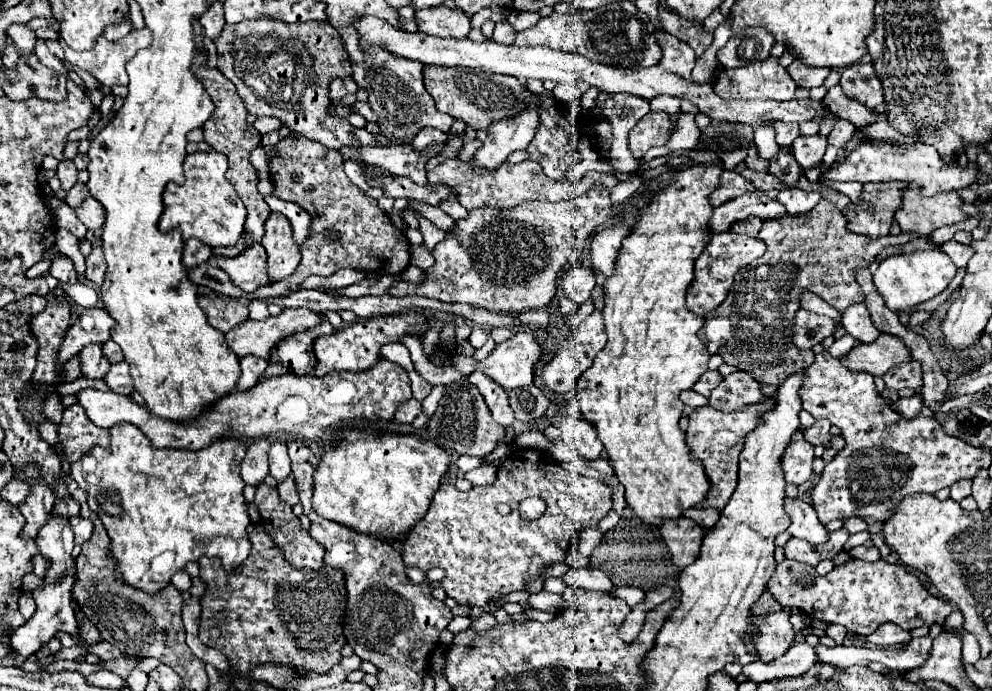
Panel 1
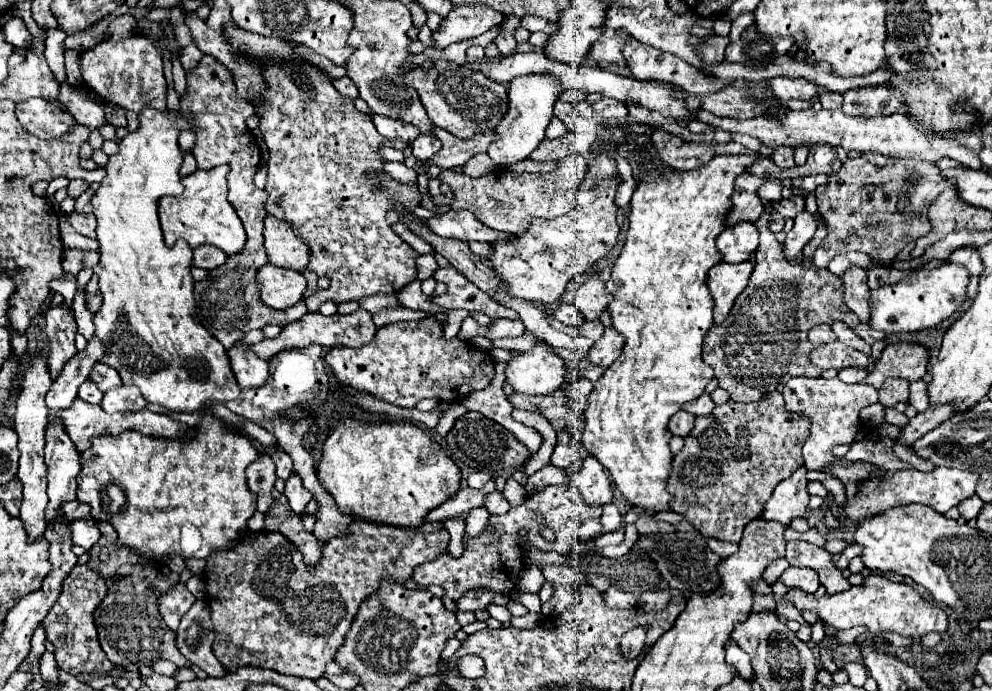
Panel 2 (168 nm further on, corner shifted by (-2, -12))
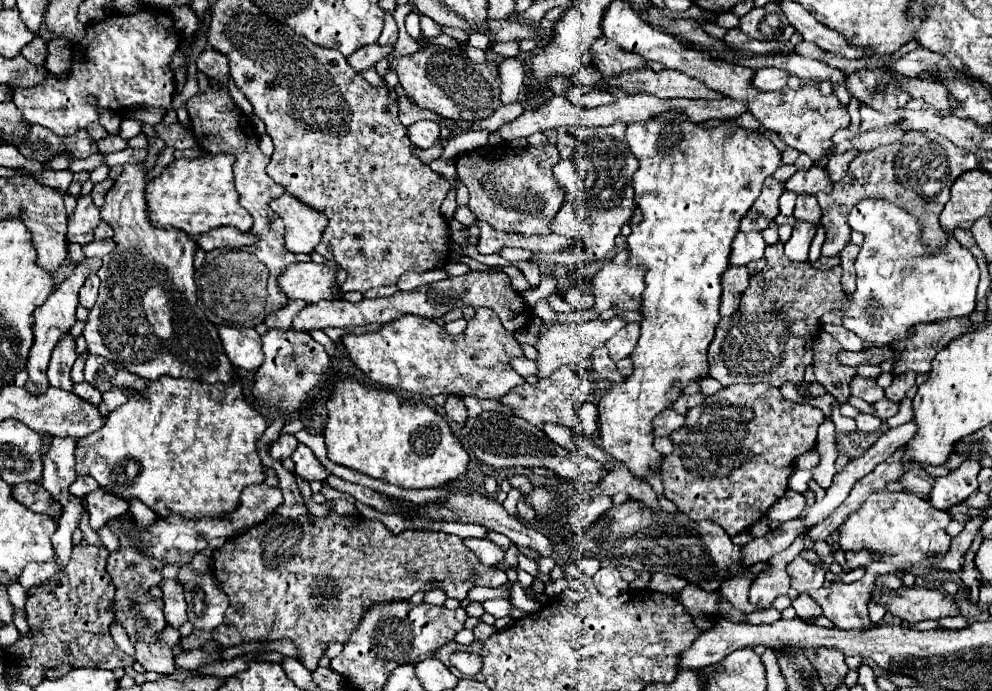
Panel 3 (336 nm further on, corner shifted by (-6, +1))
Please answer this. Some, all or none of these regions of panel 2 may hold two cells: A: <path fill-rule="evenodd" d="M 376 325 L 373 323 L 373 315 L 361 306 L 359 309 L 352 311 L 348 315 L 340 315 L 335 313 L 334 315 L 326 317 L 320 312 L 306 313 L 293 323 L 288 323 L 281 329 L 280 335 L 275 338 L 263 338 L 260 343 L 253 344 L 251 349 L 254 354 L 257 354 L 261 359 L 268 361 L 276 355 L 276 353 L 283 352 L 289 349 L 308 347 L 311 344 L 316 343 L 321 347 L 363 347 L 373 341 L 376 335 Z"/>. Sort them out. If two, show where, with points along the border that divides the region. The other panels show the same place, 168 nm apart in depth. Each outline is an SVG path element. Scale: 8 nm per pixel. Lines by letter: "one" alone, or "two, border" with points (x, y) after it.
A: one

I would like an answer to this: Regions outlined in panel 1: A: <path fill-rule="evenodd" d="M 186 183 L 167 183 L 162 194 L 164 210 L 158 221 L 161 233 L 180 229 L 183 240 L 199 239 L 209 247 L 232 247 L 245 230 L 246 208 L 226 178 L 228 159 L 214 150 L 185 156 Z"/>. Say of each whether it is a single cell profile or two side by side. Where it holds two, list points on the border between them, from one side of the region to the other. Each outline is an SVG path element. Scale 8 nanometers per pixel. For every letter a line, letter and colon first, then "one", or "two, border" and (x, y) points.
A: one

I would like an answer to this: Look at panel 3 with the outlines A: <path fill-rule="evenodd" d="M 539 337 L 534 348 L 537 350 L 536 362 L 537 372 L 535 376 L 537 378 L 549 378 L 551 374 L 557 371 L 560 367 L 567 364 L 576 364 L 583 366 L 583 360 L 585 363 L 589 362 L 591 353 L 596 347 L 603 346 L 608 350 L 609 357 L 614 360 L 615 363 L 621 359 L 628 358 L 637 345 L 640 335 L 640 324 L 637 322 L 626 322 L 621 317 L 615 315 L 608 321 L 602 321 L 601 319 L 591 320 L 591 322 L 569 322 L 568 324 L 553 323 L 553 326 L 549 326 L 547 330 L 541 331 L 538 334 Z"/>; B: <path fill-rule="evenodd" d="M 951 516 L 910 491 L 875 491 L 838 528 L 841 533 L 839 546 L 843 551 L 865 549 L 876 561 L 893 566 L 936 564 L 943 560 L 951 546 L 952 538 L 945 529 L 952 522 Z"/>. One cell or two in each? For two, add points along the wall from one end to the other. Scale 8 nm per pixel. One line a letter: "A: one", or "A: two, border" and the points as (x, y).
A: two, border (628, 323), (616, 333), (605, 344)
B: one

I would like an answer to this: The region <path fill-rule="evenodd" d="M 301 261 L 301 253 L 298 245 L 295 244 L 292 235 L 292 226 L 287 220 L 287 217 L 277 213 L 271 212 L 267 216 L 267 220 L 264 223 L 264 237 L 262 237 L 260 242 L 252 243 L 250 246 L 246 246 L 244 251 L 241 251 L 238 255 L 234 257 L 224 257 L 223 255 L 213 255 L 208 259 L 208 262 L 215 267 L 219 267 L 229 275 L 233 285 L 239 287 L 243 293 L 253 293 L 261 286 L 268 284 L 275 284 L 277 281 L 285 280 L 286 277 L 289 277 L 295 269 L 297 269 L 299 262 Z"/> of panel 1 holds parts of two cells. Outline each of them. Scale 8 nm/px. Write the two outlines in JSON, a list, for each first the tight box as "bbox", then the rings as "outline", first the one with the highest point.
[{"bbox":[261,212,301,284],"outline":[[[271,212],[264,223],[261,245],[268,253],[266,272],[270,284],[285,280],[301,261],[301,253],[292,235],[292,226],[287,217]]]},{"bbox":[208,242,270,293],"outline":[[[255,242],[234,257],[213,255],[208,262],[225,271],[233,285],[239,287],[243,293],[253,293],[261,286],[270,284],[266,272],[267,258],[268,253],[261,242]]]}]

